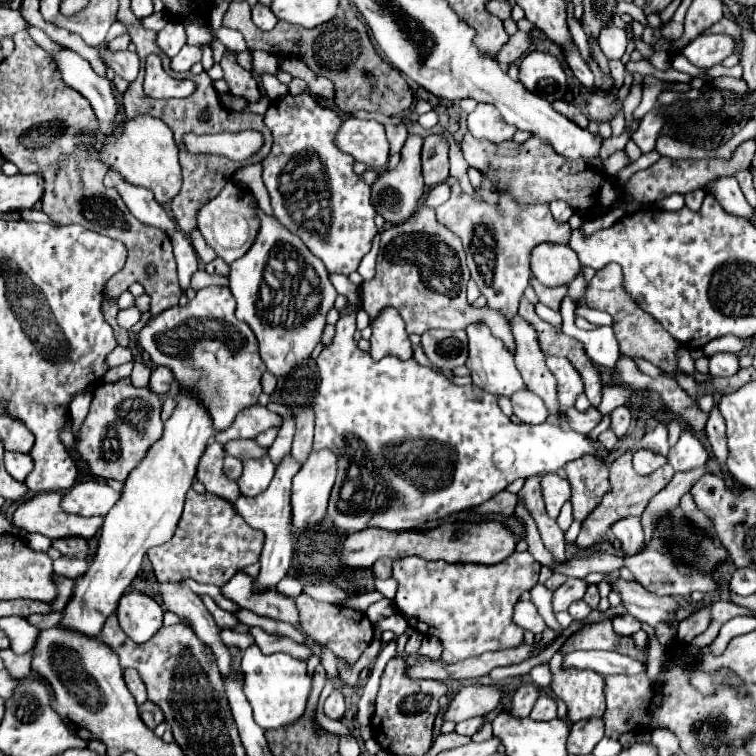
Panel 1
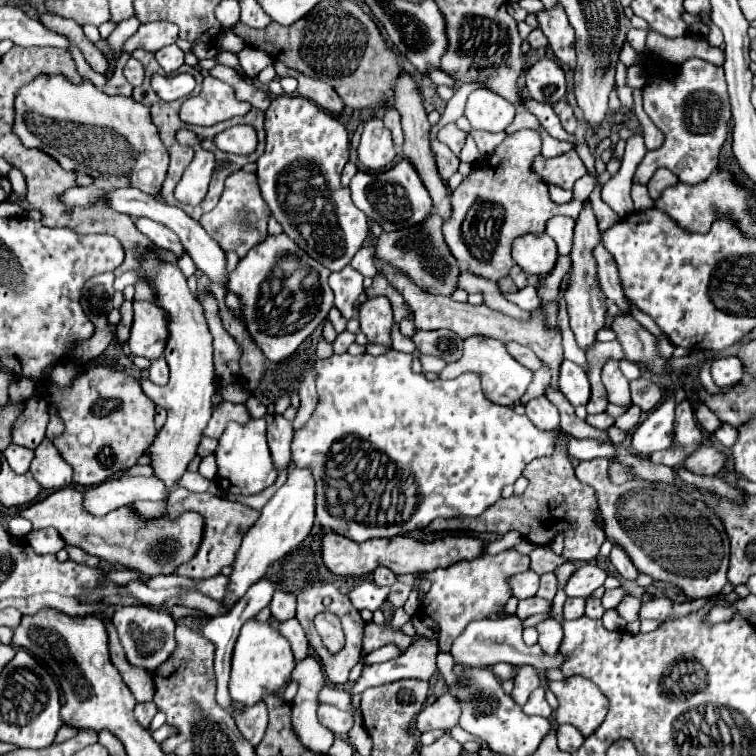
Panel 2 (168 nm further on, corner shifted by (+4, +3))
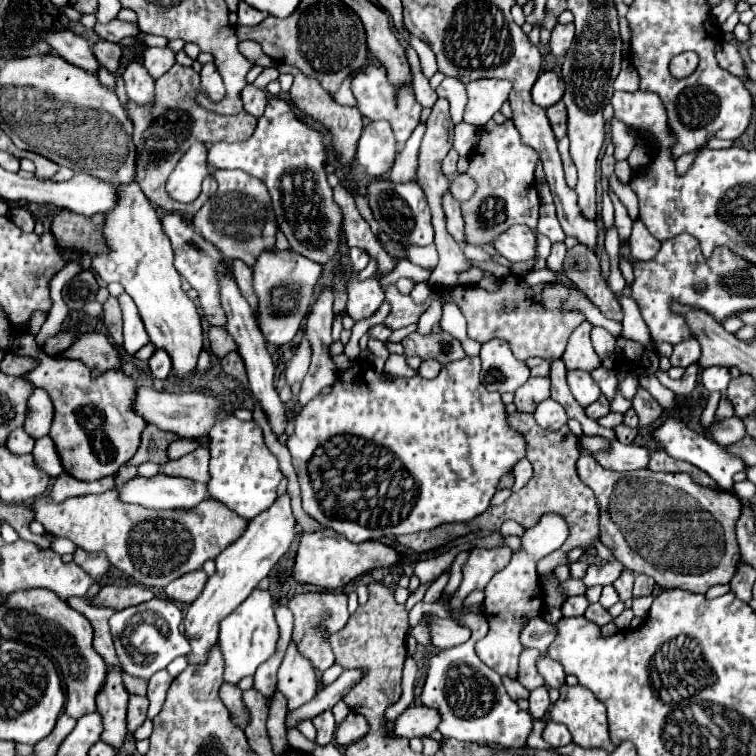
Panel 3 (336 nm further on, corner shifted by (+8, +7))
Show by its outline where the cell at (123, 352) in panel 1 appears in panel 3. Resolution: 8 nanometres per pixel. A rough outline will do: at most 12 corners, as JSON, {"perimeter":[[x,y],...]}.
{"perimeter":[[137,182],[91,260],[135,300],[171,378],[197,372],[201,314]]}

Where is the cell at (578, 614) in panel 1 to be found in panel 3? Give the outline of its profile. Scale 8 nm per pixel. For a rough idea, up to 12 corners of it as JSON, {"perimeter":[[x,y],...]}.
{"perimeter":[[569,596],[563,616],[581,616],[589,602],[585,596]]}

